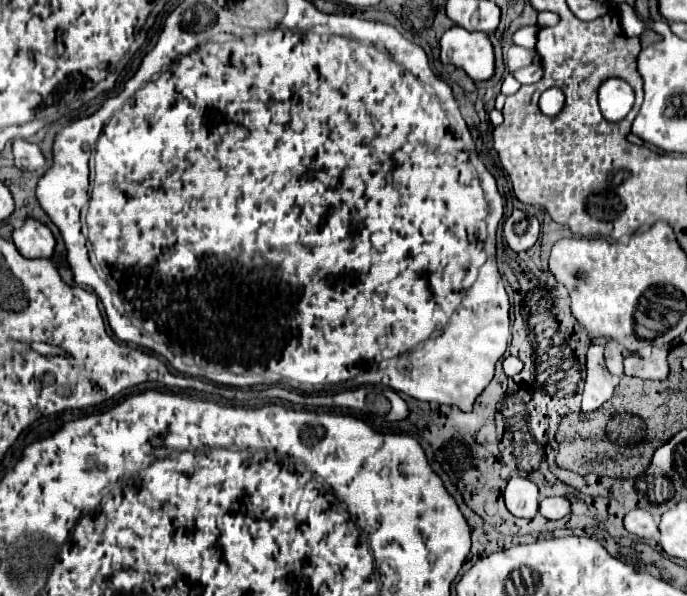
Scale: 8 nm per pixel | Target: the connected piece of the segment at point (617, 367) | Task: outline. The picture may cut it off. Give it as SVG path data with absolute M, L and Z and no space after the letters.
M608 342L606 344L606 352L604 352L604 358L606 358L606 366L612 374L622 374L622 348L618 346L618 342Z

